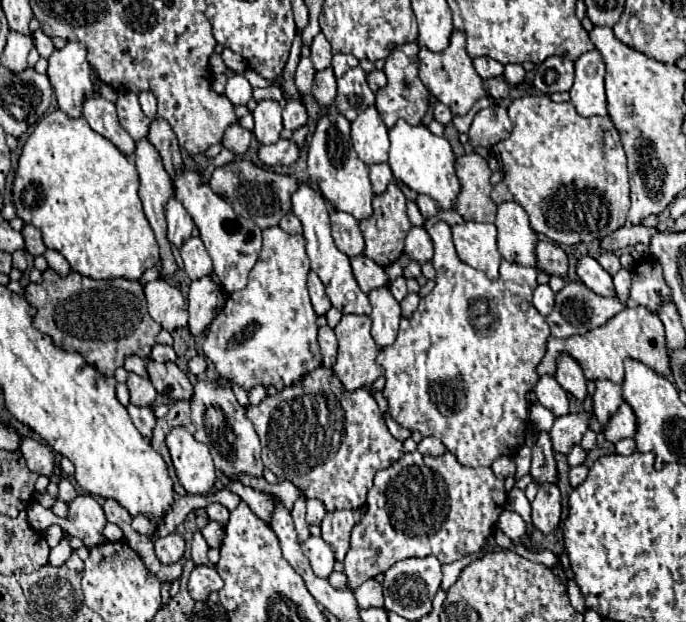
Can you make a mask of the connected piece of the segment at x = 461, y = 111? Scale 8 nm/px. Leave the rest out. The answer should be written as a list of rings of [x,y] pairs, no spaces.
[[[453,31],[449,45],[445,51],[429,51],[427,47],[419,47],[419,77],[425,83],[425,87],[429,89],[429,93],[439,99],[441,103],[445,103],[453,115],[467,115],[469,109],[473,107],[475,101],[479,101],[481,97],[485,97],[485,89],[483,89],[483,79],[477,75],[471,57],[465,51],[465,31]]]

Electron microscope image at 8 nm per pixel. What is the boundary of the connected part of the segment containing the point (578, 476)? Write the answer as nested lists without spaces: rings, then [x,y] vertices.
[[[585,465],[571,467],[571,471],[569,471],[569,481],[571,481],[571,487],[579,487],[579,485],[585,481],[587,471],[589,471],[589,469],[587,469]]]

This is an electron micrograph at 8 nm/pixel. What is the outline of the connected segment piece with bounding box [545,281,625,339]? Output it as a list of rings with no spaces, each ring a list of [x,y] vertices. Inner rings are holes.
[[[569,281],[557,295],[555,295],[555,307],[553,311],[545,317],[547,325],[551,329],[551,335],[557,339],[569,339],[573,335],[585,335],[591,329],[597,329],[605,325],[613,315],[625,309],[625,303],[619,301],[617,297],[601,297],[589,291],[583,283]]]

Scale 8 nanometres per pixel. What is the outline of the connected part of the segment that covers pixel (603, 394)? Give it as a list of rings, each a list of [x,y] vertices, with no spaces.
[[[595,381],[595,395],[593,395],[593,407],[595,407],[595,415],[599,419],[601,425],[605,425],[609,421],[609,417],[619,409],[619,405],[623,403],[621,397],[621,387],[613,381]]]

